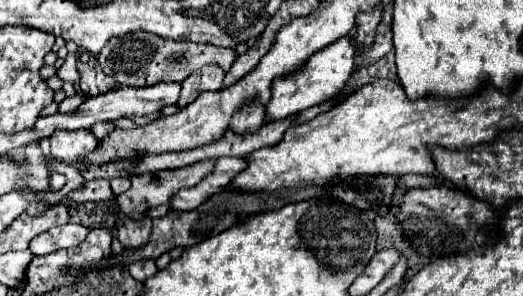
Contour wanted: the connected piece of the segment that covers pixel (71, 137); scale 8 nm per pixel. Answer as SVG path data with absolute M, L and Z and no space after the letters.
M56 129L50 137L50 143L52 143L52 157L58 157L60 161L78 171L90 169L90 165L82 165L82 157L98 147L98 139L90 129L76 129L76 131Z

